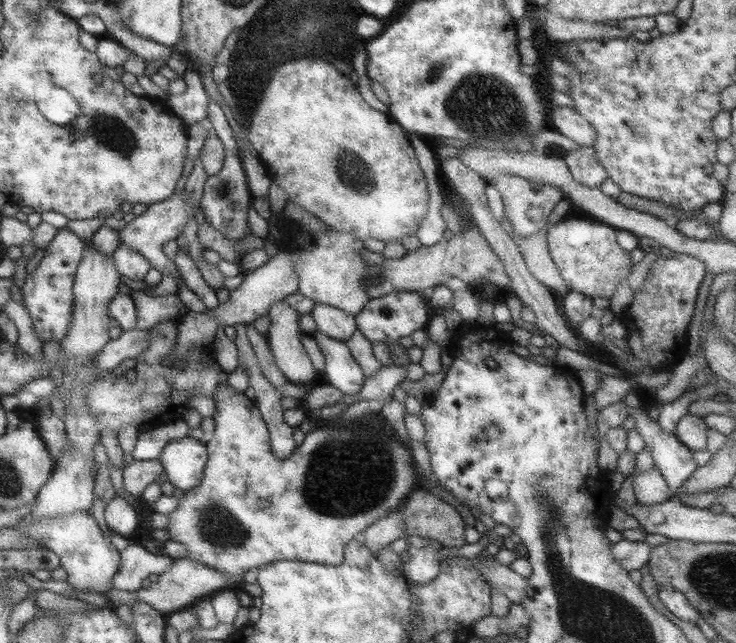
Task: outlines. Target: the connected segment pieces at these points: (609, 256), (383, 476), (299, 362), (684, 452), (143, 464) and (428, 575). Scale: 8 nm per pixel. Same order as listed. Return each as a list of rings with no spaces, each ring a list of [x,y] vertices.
[[[584,215],[566,218],[548,228],[548,251],[560,275],[570,290],[580,292],[592,299],[604,297],[612,299],[616,285],[632,274],[635,264],[630,260],[630,252],[620,248],[616,240],[616,228]]]
[[[229,383],[219,384],[213,394],[213,399],[215,406],[213,414],[215,430],[212,439],[206,443],[209,457],[204,467],[202,482],[198,485],[198,488],[189,490],[184,494],[184,498],[178,500],[176,510],[168,514],[169,525],[166,529],[170,531],[172,540],[186,545],[189,551],[188,558],[230,575],[233,578],[233,582],[229,584],[229,588],[236,588],[235,585],[243,580],[243,575],[248,569],[258,568],[277,560],[317,562],[326,566],[338,566],[342,564],[345,546],[351,540],[360,538],[363,532],[378,519],[385,517],[388,513],[402,509],[406,505],[406,499],[412,495],[414,488],[416,488],[419,476],[415,470],[412,450],[410,449],[410,445],[404,444],[396,436],[396,432],[391,425],[390,427],[385,427],[380,423],[374,423],[374,426],[372,426],[373,422],[370,421],[368,423],[368,418],[366,417],[364,424],[358,424],[358,430],[356,430],[356,424],[343,423],[340,426],[320,426],[306,434],[303,443],[297,445],[292,455],[281,459],[271,451],[269,428],[263,419],[262,413],[259,411],[255,399],[251,399],[245,393],[235,390]]]
[[[279,301],[274,303],[274,307],[269,310],[269,315],[271,316],[271,323],[267,340],[272,348],[277,368],[290,382],[295,382],[296,384],[315,382],[314,380],[316,380],[316,376],[318,376],[318,370],[312,365],[311,360],[302,345],[302,340],[300,339],[300,335],[305,332],[300,329],[298,323],[300,318],[299,312],[288,307],[288,303]]]
[[[625,404],[629,415],[636,418],[636,429],[644,437],[645,446],[649,448],[656,468],[662,473],[669,486],[668,499],[676,499],[679,486],[693,475],[699,467],[694,461],[693,450],[682,444],[678,437],[661,430],[656,420],[650,420],[644,407],[630,408]]]
[[[136,460],[123,468],[124,490],[135,498],[140,498],[144,489],[152,482],[157,482],[163,471],[161,462],[154,460]]]
[[[428,545],[419,549],[411,548],[410,553],[409,561],[403,563],[403,574],[410,581],[424,584],[438,576],[442,568],[442,547]]]

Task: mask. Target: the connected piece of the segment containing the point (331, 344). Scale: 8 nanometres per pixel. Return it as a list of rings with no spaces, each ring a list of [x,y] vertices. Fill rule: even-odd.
[[[318,329],[311,335],[326,358],[326,368],[323,372],[328,384],[345,392],[347,397],[358,392],[366,376],[358,362],[352,357],[345,341],[329,337]]]

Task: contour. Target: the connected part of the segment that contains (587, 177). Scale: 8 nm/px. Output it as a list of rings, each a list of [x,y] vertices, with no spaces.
[[[583,146],[580,150],[567,152],[564,162],[576,183],[588,188],[598,188],[609,177],[607,170],[595,156],[593,146]]]

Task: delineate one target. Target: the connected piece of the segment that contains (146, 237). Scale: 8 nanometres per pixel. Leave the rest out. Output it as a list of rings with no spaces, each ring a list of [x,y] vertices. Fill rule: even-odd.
[[[186,188],[174,192],[166,200],[149,205],[146,213],[136,216],[132,222],[127,223],[119,231],[120,241],[122,241],[122,245],[141,253],[142,257],[150,263],[150,267],[160,271],[163,276],[168,275],[174,280],[180,281],[178,266],[174,264],[174,260],[170,260],[164,255],[162,247],[168,241],[177,240],[178,236],[182,235],[182,231],[186,229],[186,223],[195,216],[198,210],[198,207],[195,207],[192,203],[187,203]]]

